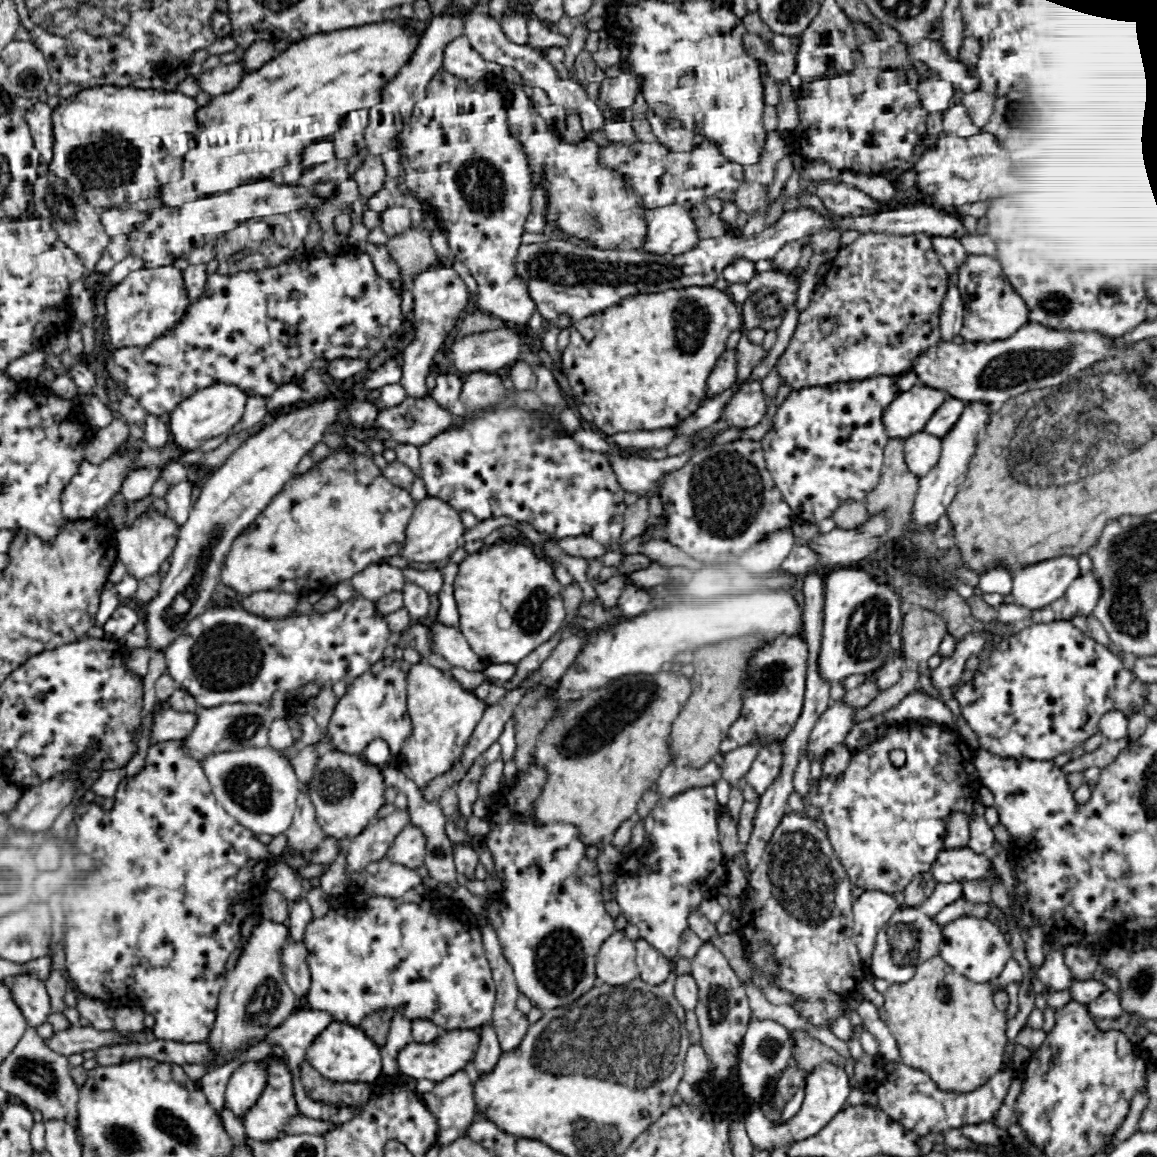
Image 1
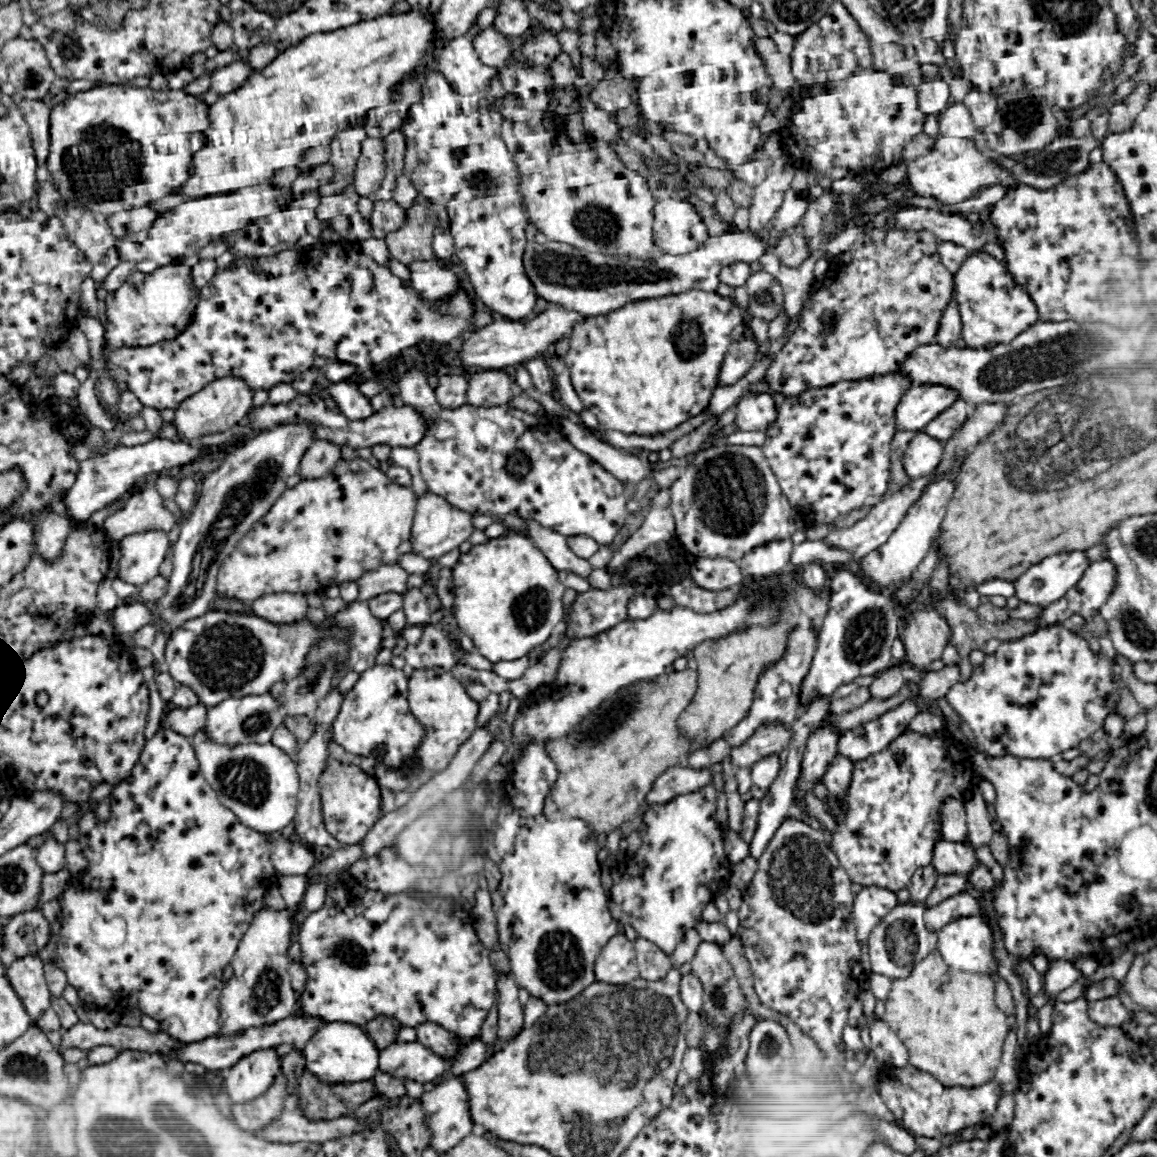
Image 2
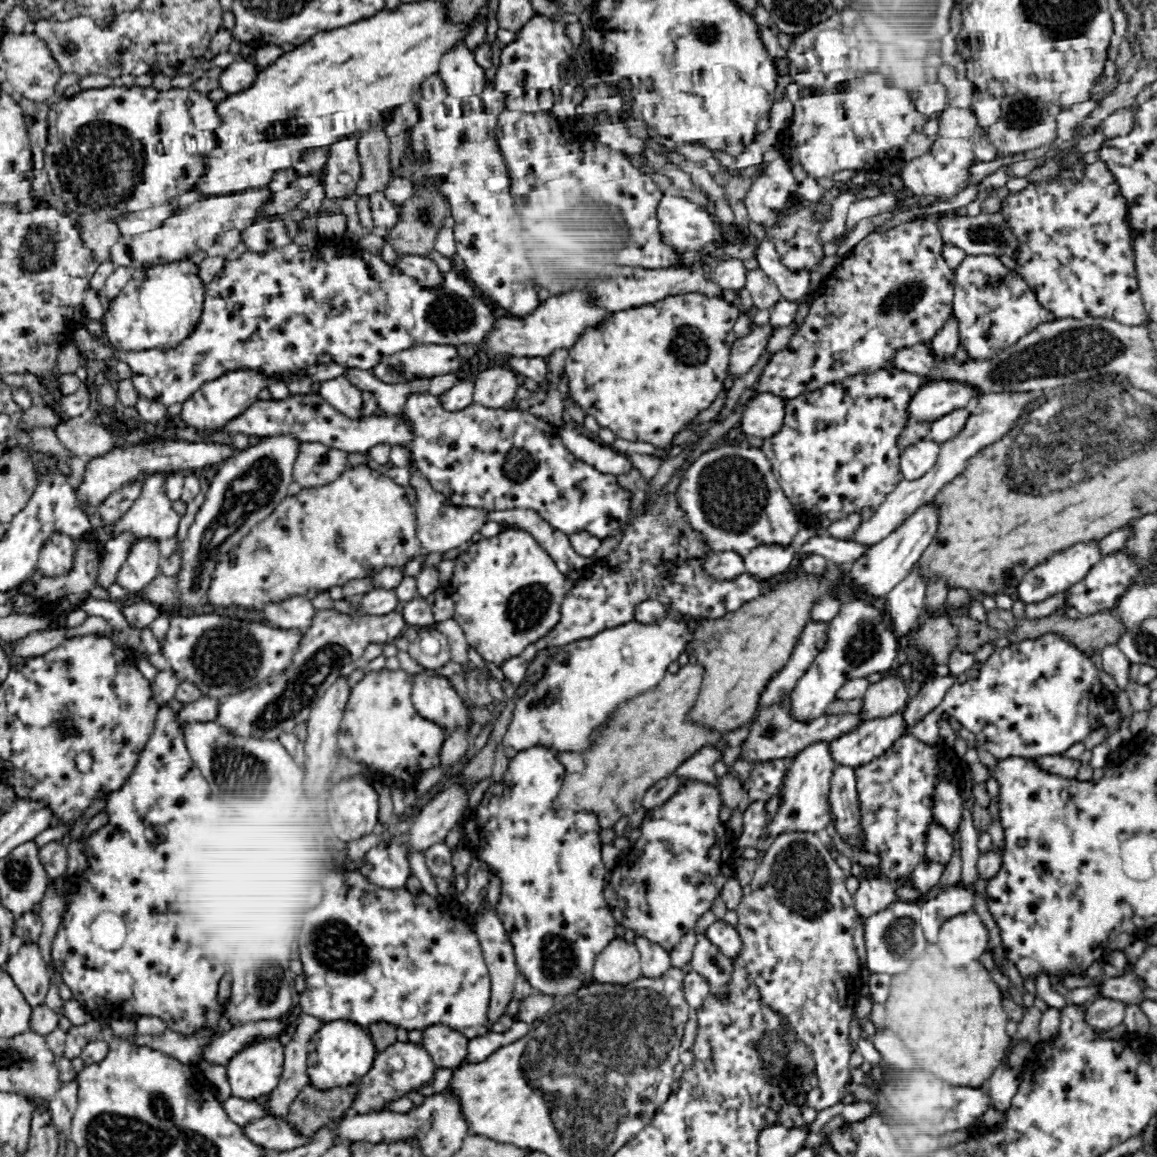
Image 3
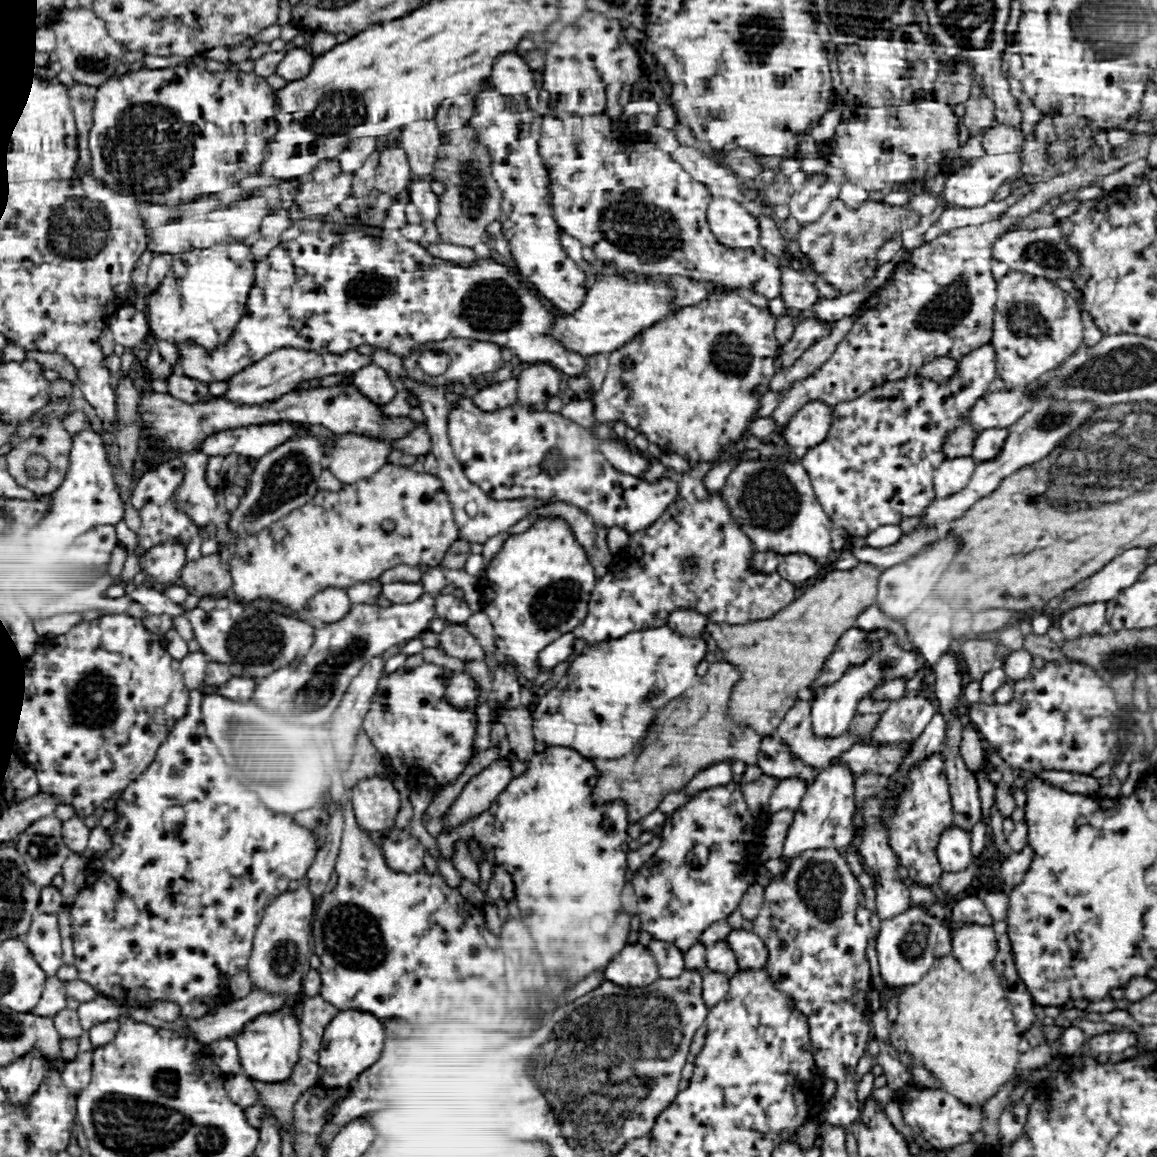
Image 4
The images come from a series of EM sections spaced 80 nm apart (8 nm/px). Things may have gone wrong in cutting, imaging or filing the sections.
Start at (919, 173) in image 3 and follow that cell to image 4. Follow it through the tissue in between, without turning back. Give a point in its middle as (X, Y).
(977, 187)

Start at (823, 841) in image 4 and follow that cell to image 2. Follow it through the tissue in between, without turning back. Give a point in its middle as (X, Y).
(821, 751)

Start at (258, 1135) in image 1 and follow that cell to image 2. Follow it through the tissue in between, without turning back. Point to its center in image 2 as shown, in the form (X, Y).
(251, 1116)

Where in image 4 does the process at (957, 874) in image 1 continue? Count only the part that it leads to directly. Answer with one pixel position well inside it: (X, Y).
(953, 850)

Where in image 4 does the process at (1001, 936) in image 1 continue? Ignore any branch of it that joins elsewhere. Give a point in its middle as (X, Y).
(974, 945)

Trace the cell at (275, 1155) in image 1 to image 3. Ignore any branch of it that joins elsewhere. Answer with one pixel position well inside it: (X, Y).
(142, 1126)

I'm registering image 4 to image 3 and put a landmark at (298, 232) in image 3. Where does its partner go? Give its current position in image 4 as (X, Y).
(343, 221)

